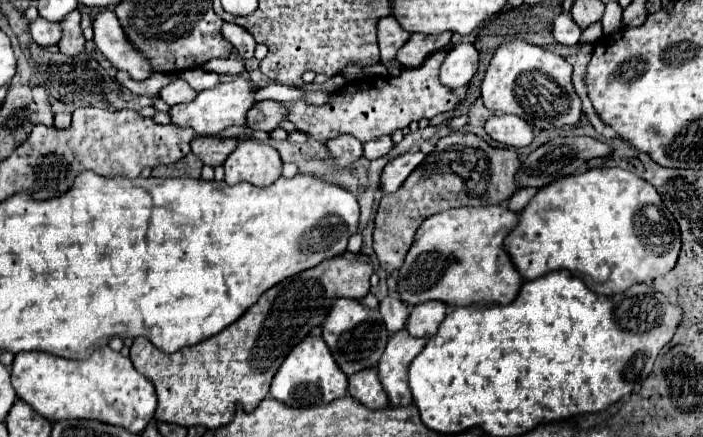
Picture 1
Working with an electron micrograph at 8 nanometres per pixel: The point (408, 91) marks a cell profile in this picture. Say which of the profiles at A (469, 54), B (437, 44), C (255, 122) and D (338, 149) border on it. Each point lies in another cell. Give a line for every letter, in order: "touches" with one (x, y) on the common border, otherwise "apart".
A: touches (439, 74)
B: touches (425, 60)
C: touches (283, 110)
D: touches (343, 134)

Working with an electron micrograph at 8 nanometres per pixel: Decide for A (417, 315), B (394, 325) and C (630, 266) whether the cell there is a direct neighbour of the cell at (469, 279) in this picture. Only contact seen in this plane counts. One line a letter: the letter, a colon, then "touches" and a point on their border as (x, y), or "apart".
A: touches (432, 300)
B: touches (402, 299)
C: touches (508, 253)

